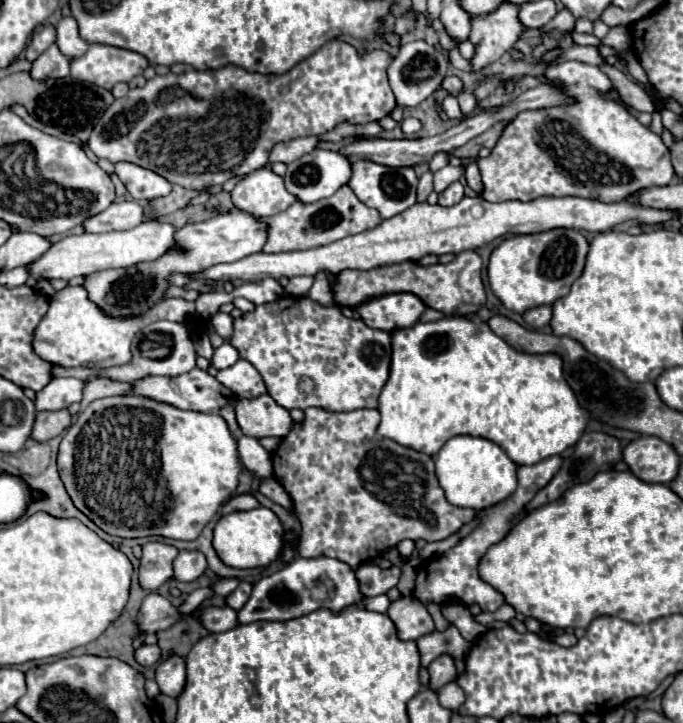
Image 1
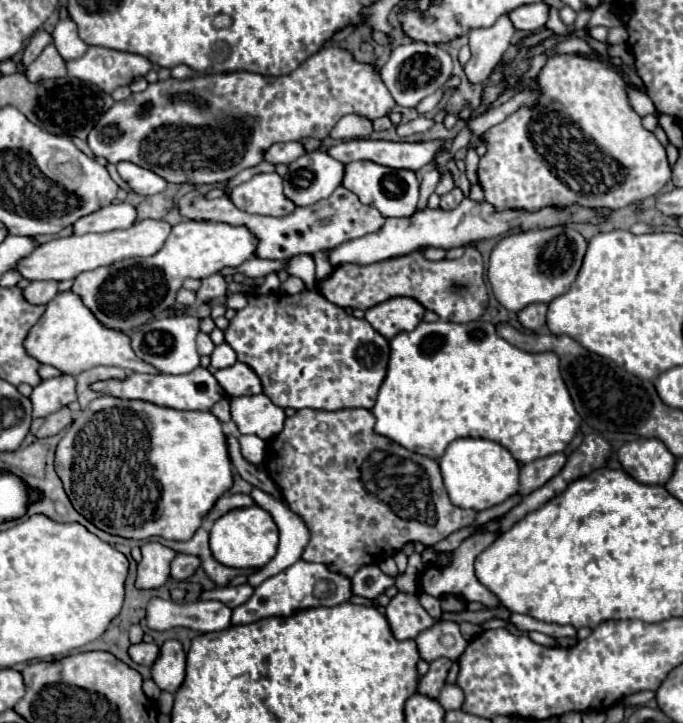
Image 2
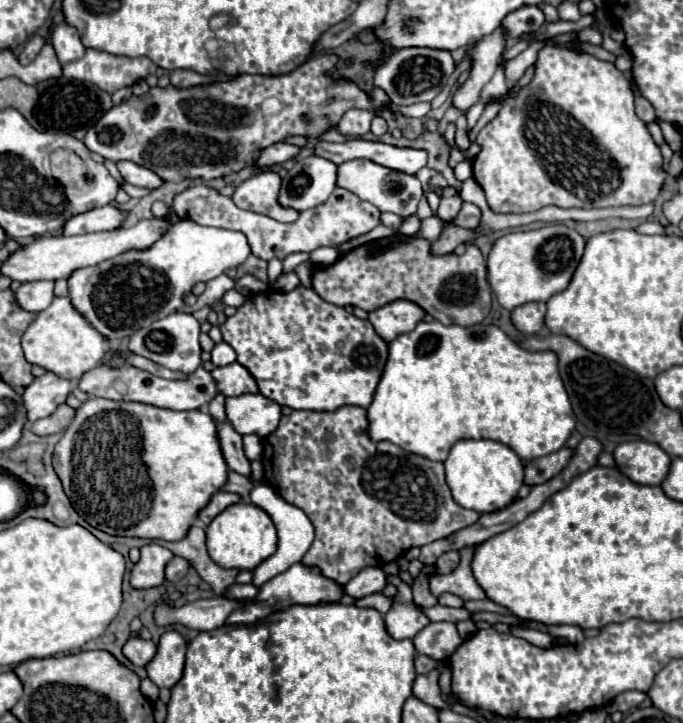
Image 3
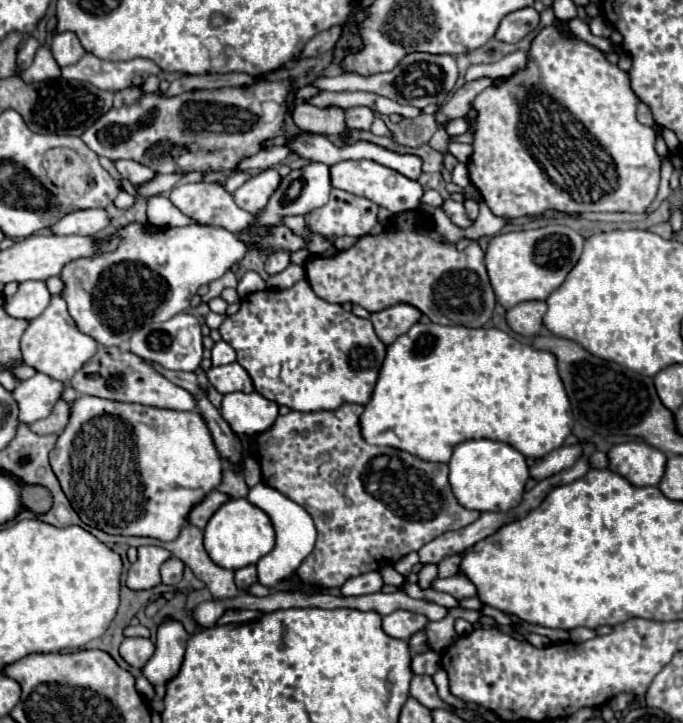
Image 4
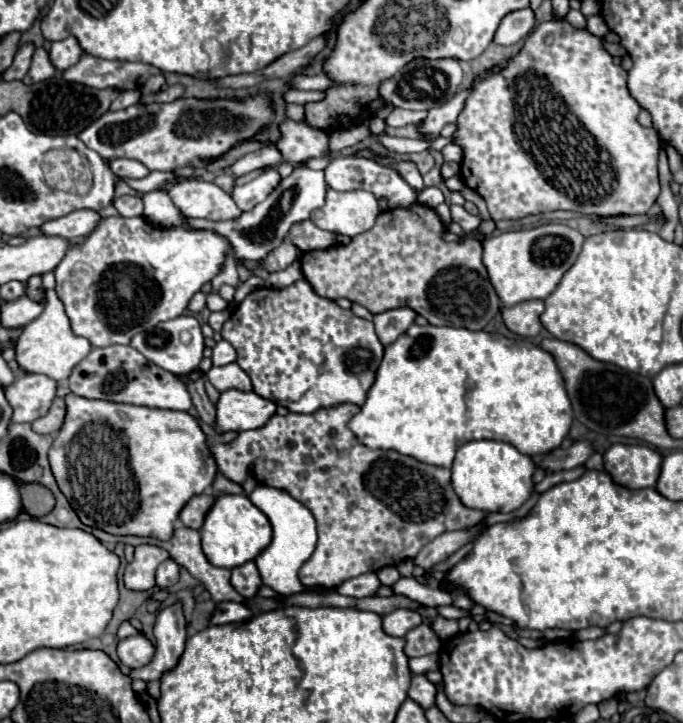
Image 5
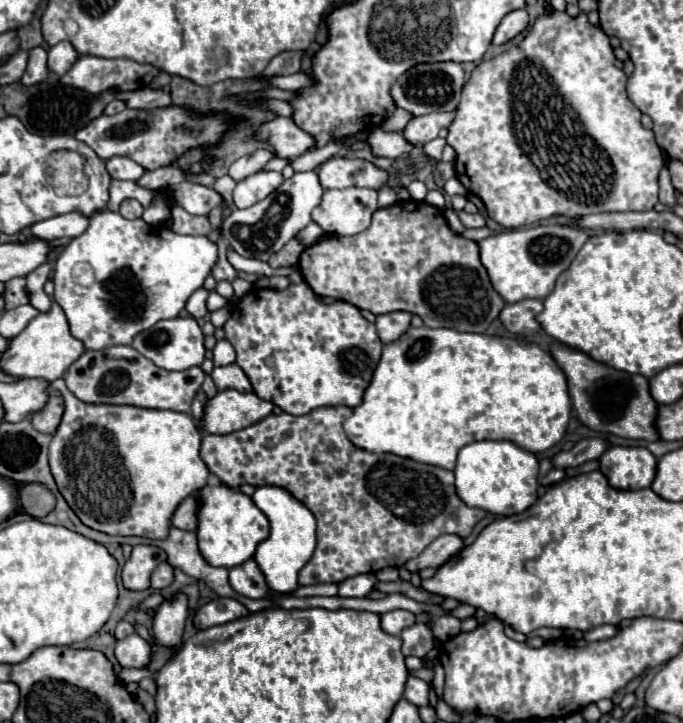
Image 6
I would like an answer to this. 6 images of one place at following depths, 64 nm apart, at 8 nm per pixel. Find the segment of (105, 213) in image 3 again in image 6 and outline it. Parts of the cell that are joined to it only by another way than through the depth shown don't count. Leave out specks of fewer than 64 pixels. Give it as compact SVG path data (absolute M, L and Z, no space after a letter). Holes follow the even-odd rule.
M70 212L62 216L54 216L48 220L42 220L32 226L32 234L36 238L54 242L54 240L72 240L86 232L90 224L90 216L84 216L82 212Z

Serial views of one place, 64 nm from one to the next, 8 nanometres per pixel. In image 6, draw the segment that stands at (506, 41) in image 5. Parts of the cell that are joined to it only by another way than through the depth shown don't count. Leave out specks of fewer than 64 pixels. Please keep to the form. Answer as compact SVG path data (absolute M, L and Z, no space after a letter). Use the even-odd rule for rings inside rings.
M514 10L510 14L506 14L500 22L500 26L496 28L494 34L494 44L506 44L512 38L516 38L520 32L524 32L528 28L528 12L526 10Z

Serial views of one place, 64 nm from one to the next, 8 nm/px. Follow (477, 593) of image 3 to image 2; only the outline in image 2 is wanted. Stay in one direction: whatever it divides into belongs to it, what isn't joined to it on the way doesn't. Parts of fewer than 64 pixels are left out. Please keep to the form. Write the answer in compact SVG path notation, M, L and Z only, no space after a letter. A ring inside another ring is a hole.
M478 532L478 534L472 534L470 538L466 538L454 552L452 552L452 560L446 564L446 566L426 566L420 574L420 584L418 584L418 590L420 592L426 592L430 596L436 596L436 598L442 598L442 596L458 596L466 602L480 602L484 604L486 608L496 608L500 606L500 600L496 594L492 594L484 584L480 584L480 580L476 578L474 574L474 560L480 552L484 552L494 540L498 538L498 532Z

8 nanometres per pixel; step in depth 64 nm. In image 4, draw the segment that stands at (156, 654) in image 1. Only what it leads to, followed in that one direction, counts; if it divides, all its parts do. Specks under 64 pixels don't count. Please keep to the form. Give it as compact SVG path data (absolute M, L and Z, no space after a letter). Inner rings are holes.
M124 638L120 646L120 656L134 668L142 668L152 654L154 644L148 638Z

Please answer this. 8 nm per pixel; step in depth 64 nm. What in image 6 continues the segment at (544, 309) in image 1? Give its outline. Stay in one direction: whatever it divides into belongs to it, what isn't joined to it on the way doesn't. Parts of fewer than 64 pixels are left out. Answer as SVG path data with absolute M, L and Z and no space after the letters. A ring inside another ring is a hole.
M522 300L516 304L506 304L500 312L500 320L512 334L530 336L540 330L536 316L542 312L540 300Z

